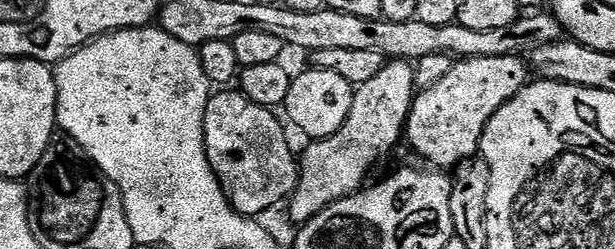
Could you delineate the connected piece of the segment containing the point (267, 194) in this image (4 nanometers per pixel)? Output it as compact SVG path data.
M221 89L209 100L205 114L205 147L209 150L210 162L217 172L228 196L229 202L241 215L261 217L264 211L286 202L296 191L299 182L297 159L293 156L293 147L289 144L289 135L285 132L286 124L276 119L268 107L257 105L239 89Z

